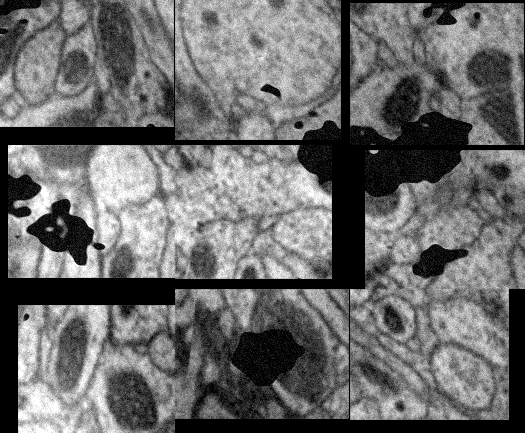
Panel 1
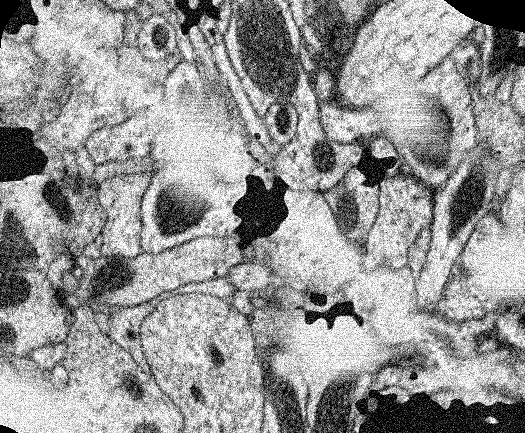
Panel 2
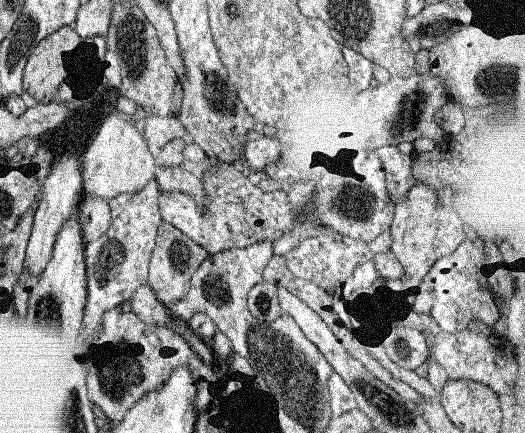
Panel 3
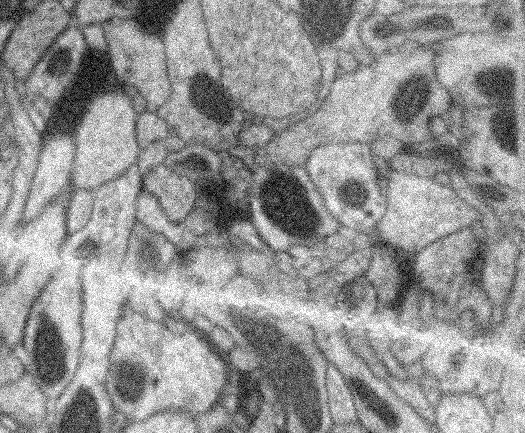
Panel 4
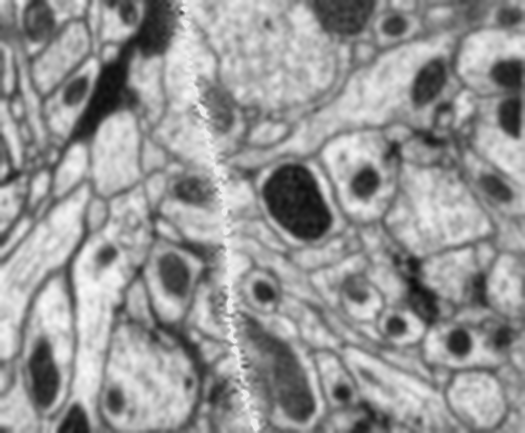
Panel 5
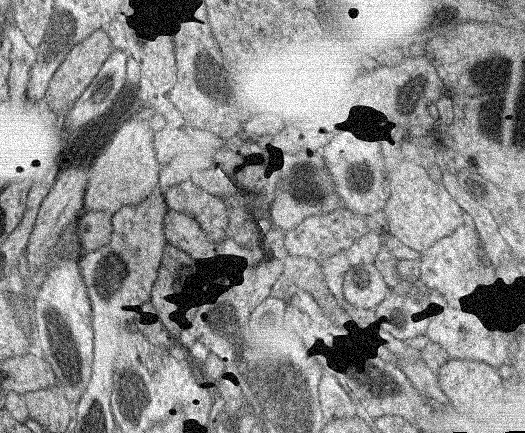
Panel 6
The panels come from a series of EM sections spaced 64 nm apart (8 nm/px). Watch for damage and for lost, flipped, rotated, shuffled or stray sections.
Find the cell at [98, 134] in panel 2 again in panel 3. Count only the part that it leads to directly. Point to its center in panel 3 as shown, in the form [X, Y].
[423, 231]

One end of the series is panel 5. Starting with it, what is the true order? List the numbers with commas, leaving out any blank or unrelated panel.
5, 4, 6, 3, 1, 2

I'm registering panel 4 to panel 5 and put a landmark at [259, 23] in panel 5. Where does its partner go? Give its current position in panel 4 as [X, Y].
[256, 33]

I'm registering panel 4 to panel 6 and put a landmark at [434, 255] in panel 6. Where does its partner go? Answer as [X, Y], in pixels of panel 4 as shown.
[432, 256]

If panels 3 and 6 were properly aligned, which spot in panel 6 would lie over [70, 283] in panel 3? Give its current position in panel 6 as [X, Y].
[73, 292]

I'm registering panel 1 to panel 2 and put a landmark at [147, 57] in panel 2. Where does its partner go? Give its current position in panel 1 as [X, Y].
[400, 301]

